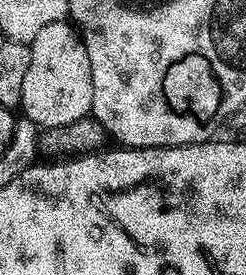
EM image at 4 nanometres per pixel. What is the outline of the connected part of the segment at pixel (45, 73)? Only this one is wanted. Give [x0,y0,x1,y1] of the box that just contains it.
[20,20,92,129]

